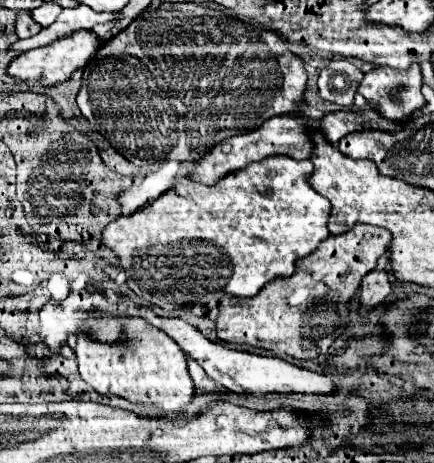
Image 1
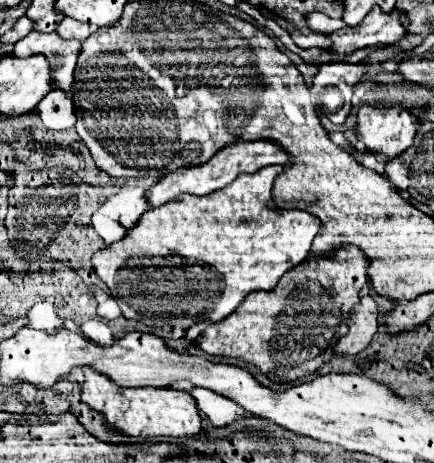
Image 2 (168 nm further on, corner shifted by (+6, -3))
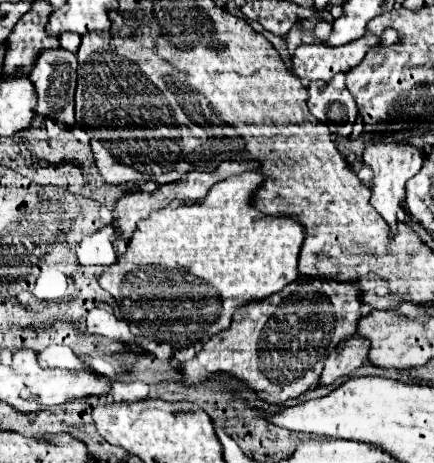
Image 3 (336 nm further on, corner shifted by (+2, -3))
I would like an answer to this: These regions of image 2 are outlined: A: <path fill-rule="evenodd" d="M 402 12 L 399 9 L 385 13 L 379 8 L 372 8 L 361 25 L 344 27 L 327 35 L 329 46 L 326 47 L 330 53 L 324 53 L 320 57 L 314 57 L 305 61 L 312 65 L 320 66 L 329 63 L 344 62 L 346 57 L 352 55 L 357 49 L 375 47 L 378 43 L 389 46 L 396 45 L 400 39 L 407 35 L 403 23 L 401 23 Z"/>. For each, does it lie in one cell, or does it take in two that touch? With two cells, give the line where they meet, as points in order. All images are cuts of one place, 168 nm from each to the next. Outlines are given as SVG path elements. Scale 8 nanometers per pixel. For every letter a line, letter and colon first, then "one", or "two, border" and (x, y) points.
A: one

